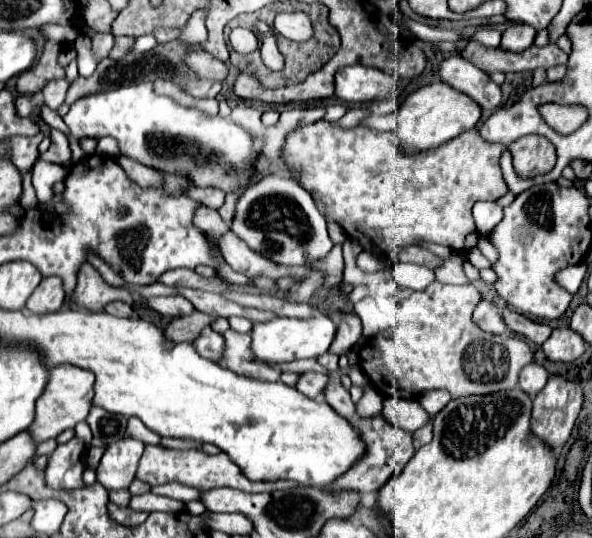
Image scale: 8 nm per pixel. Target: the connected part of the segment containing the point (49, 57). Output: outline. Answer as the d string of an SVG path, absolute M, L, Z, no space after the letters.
M47 42L45 44L43 54L37 60L37 64L17 78L19 94L27 94L27 96L37 94L37 92L43 90L43 86L47 82L65 78L65 70L61 66L57 66L59 50L61 50L61 44L57 44L57 42Z

